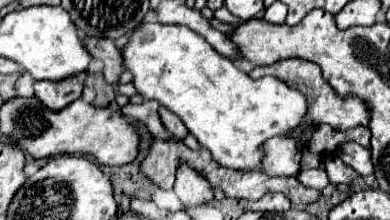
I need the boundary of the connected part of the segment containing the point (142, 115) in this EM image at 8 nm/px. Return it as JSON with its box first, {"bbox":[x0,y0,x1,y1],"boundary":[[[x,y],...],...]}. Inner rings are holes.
{"bbox":[122,101,174,141],"boundary":[[[142,101],[140,105],[126,105],[126,107],[122,107],[122,115],[144,123],[148,127],[148,131],[152,135],[156,135],[158,139],[164,139],[164,141],[174,139],[158,117],[158,101]]]}

